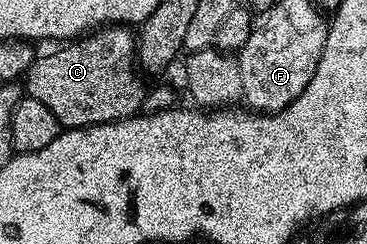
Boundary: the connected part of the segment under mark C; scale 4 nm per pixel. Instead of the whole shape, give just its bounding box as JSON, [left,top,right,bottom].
[24,24,147,130]

